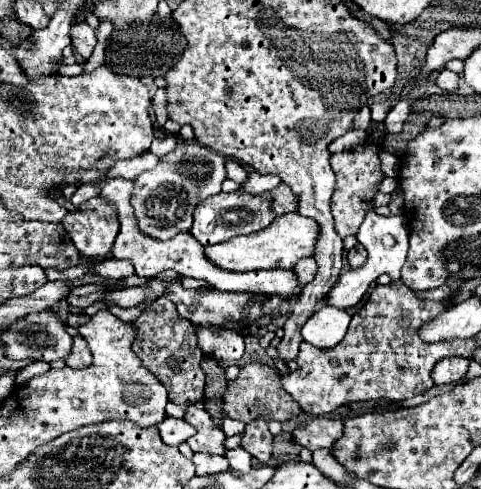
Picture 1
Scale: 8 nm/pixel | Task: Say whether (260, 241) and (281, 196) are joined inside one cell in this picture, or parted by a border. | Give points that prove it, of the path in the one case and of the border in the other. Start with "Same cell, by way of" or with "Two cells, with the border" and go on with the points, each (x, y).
Two cells, with the border (204, 247), (225, 243), (227, 240), (237, 236), (264, 231), (265, 228), (268, 228), (276, 219), (280, 219), (281, 216), (298, 212)

